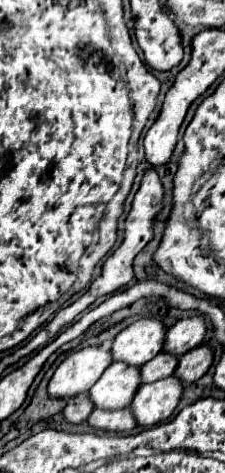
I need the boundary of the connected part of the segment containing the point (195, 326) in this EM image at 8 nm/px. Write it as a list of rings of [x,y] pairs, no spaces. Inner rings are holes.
[[[201,315],[179,319],[173,327],[167,329],[163,351],[173,353],[175,357],[181,357],[183,353],[201,345],[205,339],[205,333],[207,333],[207,323]]]

